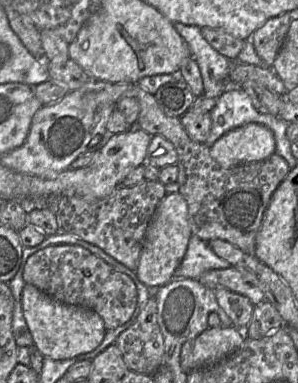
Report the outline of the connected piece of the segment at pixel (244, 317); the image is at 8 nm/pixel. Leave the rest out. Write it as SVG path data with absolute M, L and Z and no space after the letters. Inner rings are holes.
M226 288L214 290L214 294L219 306L232 320L233 326L244 330L251 321L254 304L243 295L232 292Z

